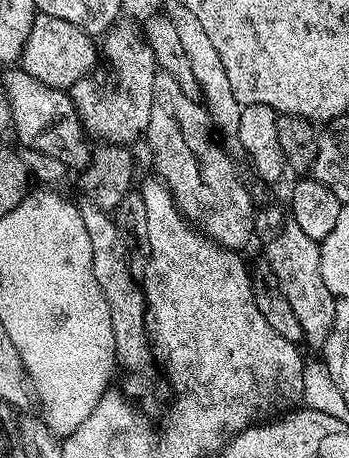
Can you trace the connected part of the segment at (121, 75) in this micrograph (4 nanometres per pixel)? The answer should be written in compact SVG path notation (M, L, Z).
M119 20L110 26L100 49L114 68L114 93L106 93L99 101L81 102L82 129L87 138L107 145L133 146L133 141L143 140L148 123L152 119L152 83L156 66L150 44L140 25L134 21Z

